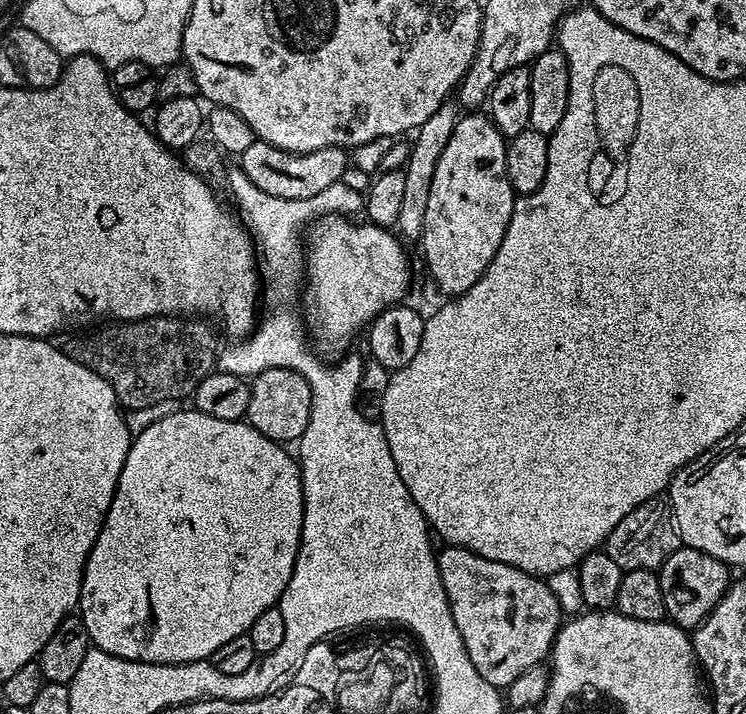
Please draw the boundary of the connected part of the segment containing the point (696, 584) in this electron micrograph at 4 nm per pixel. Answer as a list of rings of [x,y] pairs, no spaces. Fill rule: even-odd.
[[[683,546],[666,558],[658,571],[667,619],[685,630],[695,630],[712,613],[730,583],[729,565],[702,550]]]

